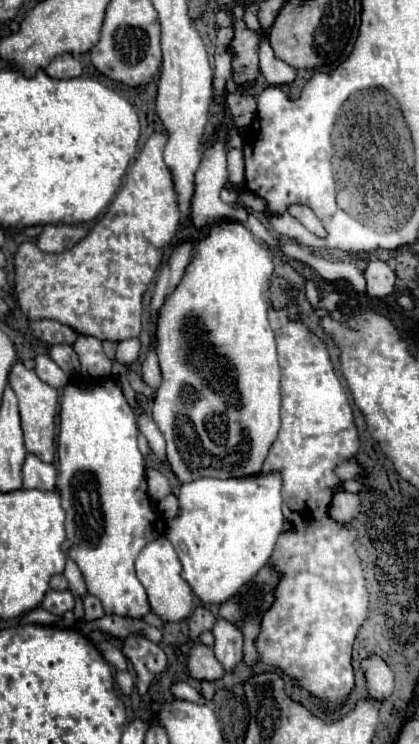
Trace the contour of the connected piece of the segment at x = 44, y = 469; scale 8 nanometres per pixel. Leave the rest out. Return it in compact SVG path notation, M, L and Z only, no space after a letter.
M27 454L23 464L23 488L51 492L57 482L57 472L53 464L43 464L37 456Z

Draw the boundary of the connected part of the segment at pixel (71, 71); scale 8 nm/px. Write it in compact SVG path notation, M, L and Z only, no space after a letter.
M61 54L45 68L45 72L51 78L77 78L81 76L81 64L71 54Z

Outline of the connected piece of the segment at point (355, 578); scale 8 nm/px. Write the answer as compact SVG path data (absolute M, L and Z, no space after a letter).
M291 286L287 288L287 296L289 302L283 308L269 308L269 322L279 350L283 402L281 430L263 464L263 476L271 472L279 472L283 476L283 514L285 520L291 522L291 528L279 534L275 550L267 562L267 566L279 574L279 584L275 588L275 600L271 608L261 618L261 630L255 640L255 648L263 664L281 670L293 680L295 686L317 698L323 712L335 712L355 688L355 672L351 664L353 644L359 628L365 624L371 612L363 564L353 544L359 534L355 528L345 528L345 524L329 516L329 504L335 496L335 488L343 484L343 480L337 478L335 468L341 462L351 460L359 452L361 442L359 430L353 422L353 408L341 380L335 374L329 350L325 342L317 338L301 320L301 308L295 302L299 290Z

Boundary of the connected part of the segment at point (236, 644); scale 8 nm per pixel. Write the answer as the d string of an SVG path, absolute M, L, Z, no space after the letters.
M217 618L215 628L215 646L213 652L217 660L225 666L225 670L233 670L243 656L243 634L237 626L227 622L225 618Z

